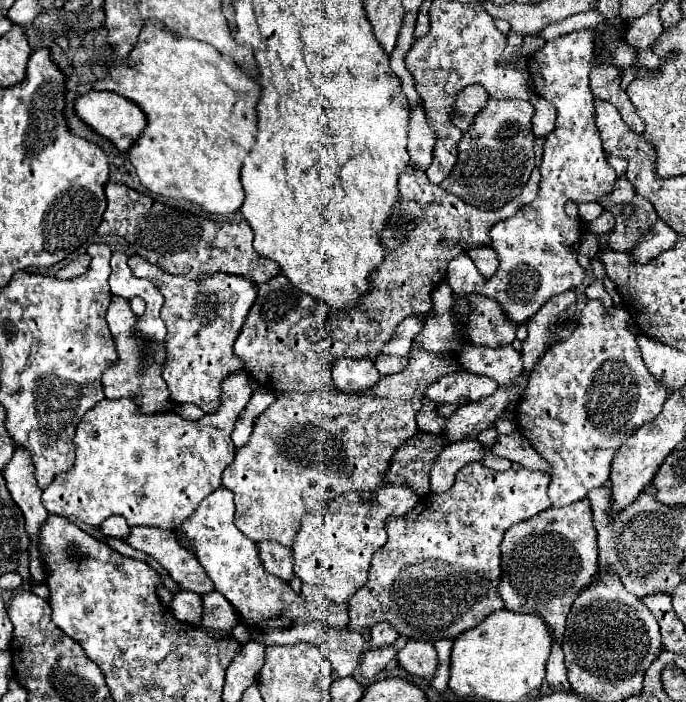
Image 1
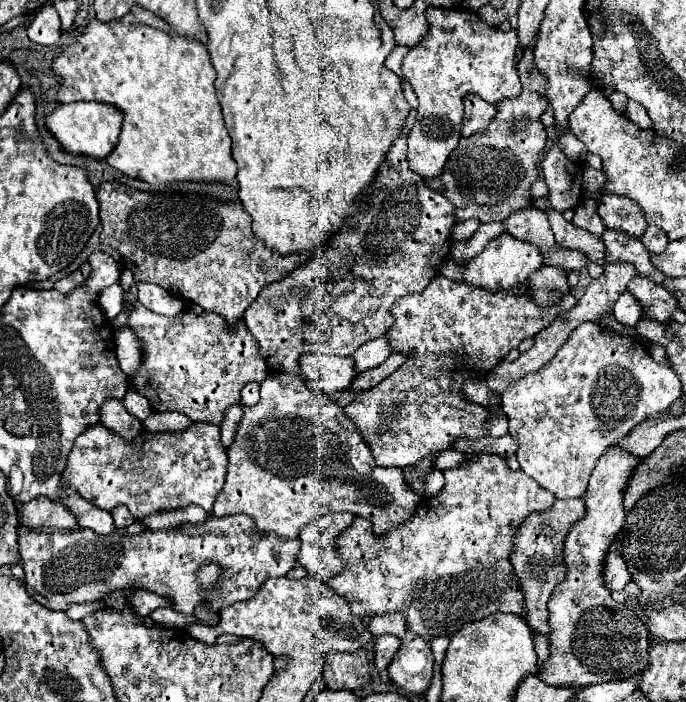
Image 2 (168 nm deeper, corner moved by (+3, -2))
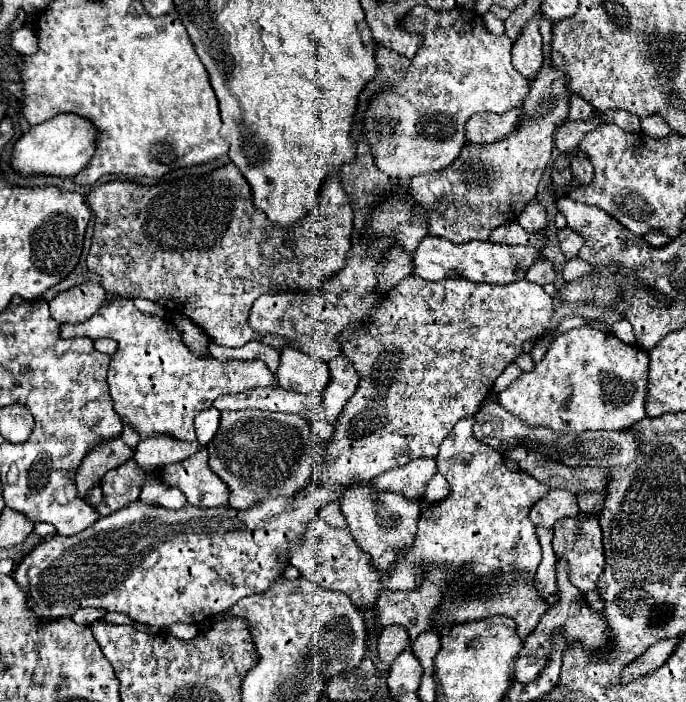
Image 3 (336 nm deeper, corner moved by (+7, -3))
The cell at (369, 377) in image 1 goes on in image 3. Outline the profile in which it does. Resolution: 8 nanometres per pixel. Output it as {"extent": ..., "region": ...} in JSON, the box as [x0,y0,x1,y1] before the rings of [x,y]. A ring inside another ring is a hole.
{"extent":[276,347,332,395],"region":[[[284,347],[280,351],[280,367],[276,371],[276,379],[282,389],[306,395],[322,393],[328,381],[332,381],[324,361],[294,347]]]}

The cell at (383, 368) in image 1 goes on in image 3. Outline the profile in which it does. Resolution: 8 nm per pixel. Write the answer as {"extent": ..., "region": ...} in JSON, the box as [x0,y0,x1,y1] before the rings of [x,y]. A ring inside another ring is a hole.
{"extent":[312,422,335,441],"region":[[[315,422],[314,426],[312,426],[312,432],[322,441],[329,440],[333,435],[334,430],[335,426],[327,422]]]}

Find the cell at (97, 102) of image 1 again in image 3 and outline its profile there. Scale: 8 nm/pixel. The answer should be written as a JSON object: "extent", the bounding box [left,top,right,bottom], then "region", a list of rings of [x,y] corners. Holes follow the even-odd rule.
{"extent":[12,113,96,177],"region":[[[60,113],[46,123],[34,125],[28,133],[24,133],[16,145],[14,145],[14,157],[12,157],[12,167],[24,175],[60,175],[60,177],[70,177],[80,173],[88,161],[94,155],[96,149],[96,127],[92,121],[84,117],[76,117],[74,113]]]}

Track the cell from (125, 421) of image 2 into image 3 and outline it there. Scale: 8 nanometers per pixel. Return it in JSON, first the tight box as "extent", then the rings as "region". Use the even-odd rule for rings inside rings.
{"extent":[76,437,134,499],"region":[[[110,437],[108,441],[96,443],[80,463],[76,473],[76,487],[78,495],[84,499],[86,491],[92,487],[94,481],[102,479],[106,471],[126,463],[134,457],[134,451],[122,441],[122,437]]]}

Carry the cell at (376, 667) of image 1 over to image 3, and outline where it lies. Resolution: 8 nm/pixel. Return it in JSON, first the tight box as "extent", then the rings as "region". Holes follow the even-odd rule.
{"extent":[378,625,408,665],"region":[[[400,625],[384,627],[378,635],[378,657],[384,665],[392,665],[392,661],[400,655],[400,651],[406,647],[408,633]]]}

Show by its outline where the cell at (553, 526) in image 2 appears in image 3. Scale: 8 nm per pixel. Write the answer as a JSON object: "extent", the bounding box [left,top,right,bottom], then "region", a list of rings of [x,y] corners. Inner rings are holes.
{"extent":[530,489,580,529],"region":[[[550,489],[538,503],[530,509],[530,521],[534,527],[554,529],[554,525],[566,517],[576,517],[580,513],[578,501],[572,493],[564,489]]]}

